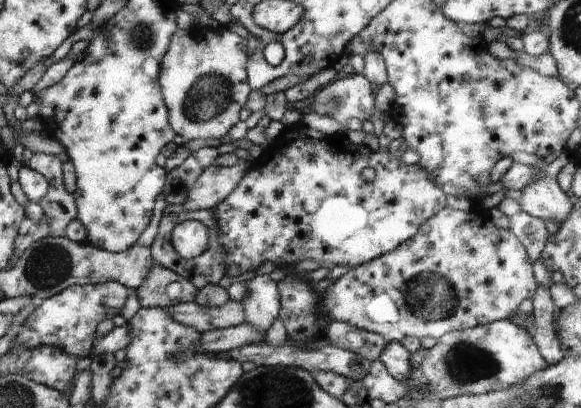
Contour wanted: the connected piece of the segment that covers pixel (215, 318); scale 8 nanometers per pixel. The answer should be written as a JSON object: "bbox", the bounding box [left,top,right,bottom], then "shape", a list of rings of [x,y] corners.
{"bbox":[165,298,246,334],"shape":[[[230,298],[220,307],[202,307],[194,301],[176,303],[165,309],[174,321],[196,329],[200,334],[205,331],[238,326],[246,321],[242,303]]]}

